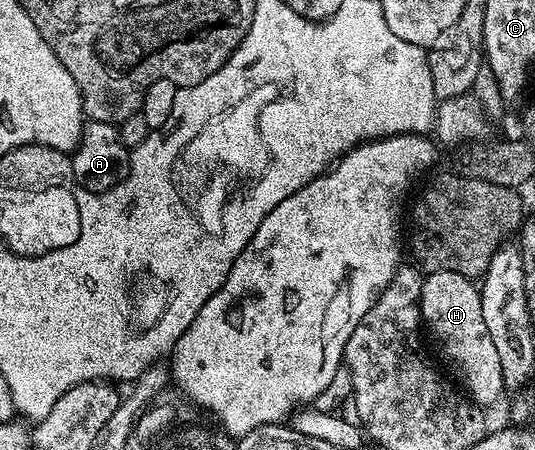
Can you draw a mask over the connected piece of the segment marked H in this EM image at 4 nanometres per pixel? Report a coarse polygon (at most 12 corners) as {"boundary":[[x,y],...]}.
{"boundary":[[455,271],[421,283],[421,320],[490,407],[506,392],[481,290]]}

